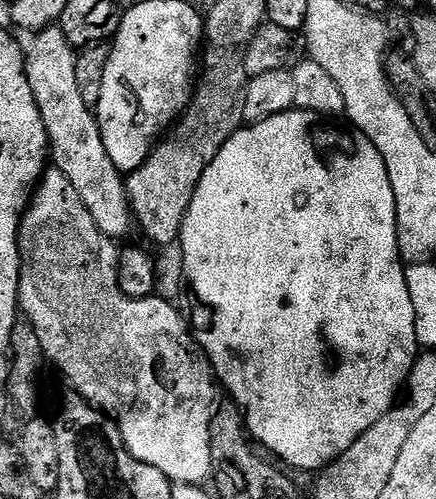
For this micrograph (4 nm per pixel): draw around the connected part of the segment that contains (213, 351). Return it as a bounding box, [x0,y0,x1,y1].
[178,107,418,471]

